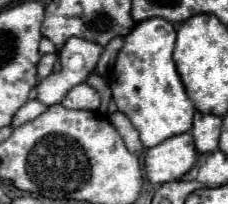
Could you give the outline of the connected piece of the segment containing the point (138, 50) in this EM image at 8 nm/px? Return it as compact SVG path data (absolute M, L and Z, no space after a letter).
M154 17L138 23L130 31L130 35L126 35L108 79L118 111L122 111L132 121L132 125L140 133L140 141L144 147L154 147L166 137L192 129L194 103L188 99L174 65L174 43L176 29L170 21Z

